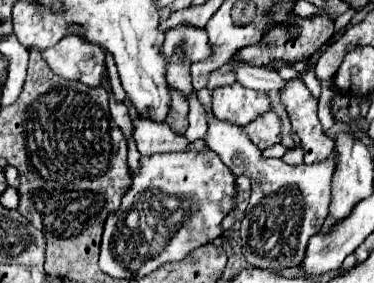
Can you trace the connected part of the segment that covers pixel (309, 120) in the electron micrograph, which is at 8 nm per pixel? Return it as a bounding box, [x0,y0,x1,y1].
[280,77,334,163]

